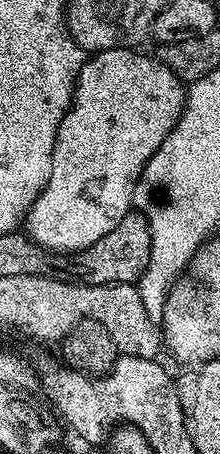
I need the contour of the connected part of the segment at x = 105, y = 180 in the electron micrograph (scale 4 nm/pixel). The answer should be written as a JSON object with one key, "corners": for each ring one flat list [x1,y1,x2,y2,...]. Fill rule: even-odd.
{"corners":[[132,48,92,53,79,70,73,102,57,131,49,181,24,218,23,228,29,239,46,253,72,254,90,248,114,230,131,212,137,180,148,160,179,122,185,98,183,81,152,55,144,56,141,50]]}

